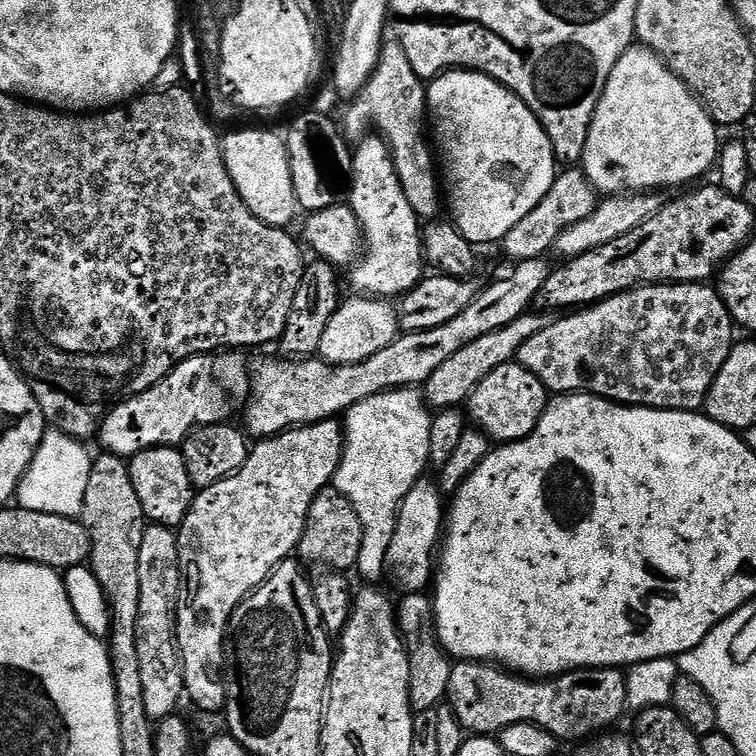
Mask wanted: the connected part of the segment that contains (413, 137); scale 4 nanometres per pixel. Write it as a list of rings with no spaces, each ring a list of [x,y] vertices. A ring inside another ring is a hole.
[[[384,44],[380,49],[374,74],[364,87],[351,97],[349,104],[352,105],[344,112],[344,126],[342,122],[344,136],[349,141],[356,142],[373,130],[379,133],[392,151],[392,162],[396,167],[400,185],[417,217],[435,217],[435,212],[442,208],[442,188],[438,183],[438,164],[426,135],[426,84],[418,74],[414,74],[414,66],[410,66],[410,58],[406,58],[406,50],[402,50],[400,44]]]

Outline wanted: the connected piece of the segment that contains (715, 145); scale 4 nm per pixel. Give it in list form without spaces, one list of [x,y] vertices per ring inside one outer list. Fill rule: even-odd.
[[[633,46],[624,51],[622,58],[618,58],[604,93],[596,104],[584,146],[582,171],[596,192],[608,198],[660,190],[656,188],[676,188],[711,170],[716,151],[722,148],[722,140],[720,144],[720,136],[716,131],[716,121],[688,91],[688,87],[669,71],[663,59],[649,48]]]

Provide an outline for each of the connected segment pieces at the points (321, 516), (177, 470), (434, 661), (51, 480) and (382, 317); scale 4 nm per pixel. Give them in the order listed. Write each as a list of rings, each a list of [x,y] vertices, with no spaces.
[[[333,486],[323,488],[314,498],[314,502],[310,502],[306,526],[298,549],[299,559],[305,565],[323,566],[347,573],[349,570],[355,569],[358,562],[359,547],[362,546],[362,534],[362,524],[355,514],[351,502]]]
[[[179,447],[147,448],[127,461],[130,478],[134,482],[134,494],[142,502],[145,517],[153,524],[163,524],[165,528],[179,529],[192,508],[194,489],[190,474],[186,470],[183,451]]]
[[[424,594],[401,595],[396,614],[400,638],[404,641],[410,662],[410,686],[408,689],[410,690],[412,711],[416,714],[433,711],[447,697],[453,666],[453,661],[445,652],[444,647],[440,645],[440,639],[436,637],[434,604],[429,597],[428,600],[426,597],[427,595]]]
[[[50,428],[45,431],[26,474],[16,488],[17,507],[38,513],[58,514],[77,519],[85,502],[87,483],[90,482],[93,455],[81,441],[65,432]]]
[[[345,299],[330,318],[330,322],[326,322],[318,356],[328,364],[362,362],[370,358],[370,354],[378,354],[378,350],[386,350],[386,346],[390,346],[398,335],[397,309],[387,299],[352,299],[356,300]]]

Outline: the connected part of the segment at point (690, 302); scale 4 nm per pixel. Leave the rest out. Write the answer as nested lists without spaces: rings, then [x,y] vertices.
[[[704,282],[695,284],[646,284],[639,288],[632,288],[628,292],[619,292],[616,296],[607,296],[605,300],[599,300],[597,304],[585,306],[579,310],[569,311],[561,318],[553,319],[546,330],[538,330],[534,338],[530,338],[516,352],[516,360],[525,368],[530,370],[541,380],[552,394],[571,394],[573,392],[591,392],[593,396],[600,396],[604,400],[613,400],[615,404],[626,404],[637,408],[671,408],[686,412],[697,411],[703,405],[704,399],[715,380],[715,376],[722,370],[727,355],[730,354],[734,343],[732,328],[734,321],[715,287]]]

